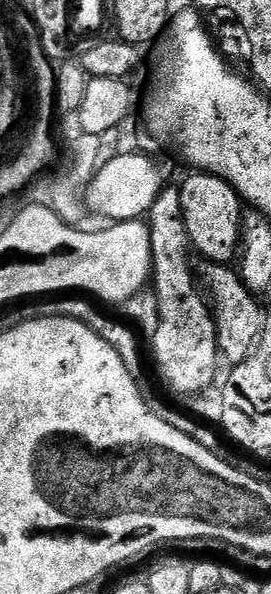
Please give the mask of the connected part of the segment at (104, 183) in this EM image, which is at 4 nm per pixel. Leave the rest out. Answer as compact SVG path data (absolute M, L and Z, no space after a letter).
M121 152L114 160L97 170L85 191L85 205L111 223L133 222L149 215L152 204L164 188L162 170L151 155L141 152Z

